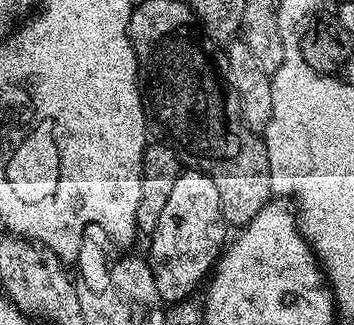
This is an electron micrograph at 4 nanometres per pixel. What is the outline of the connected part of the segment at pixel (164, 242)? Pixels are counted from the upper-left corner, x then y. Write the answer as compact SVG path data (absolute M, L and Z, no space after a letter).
M182 170L171 188L167 205L159 217L159 225L155 225L155 233L148 240L147 262L162 303L182 303L194 294L192 291L201 282L201 286L206 282L226 246L225 231L227 224L219 205L219 189L215 189L215 181L201 171Z

